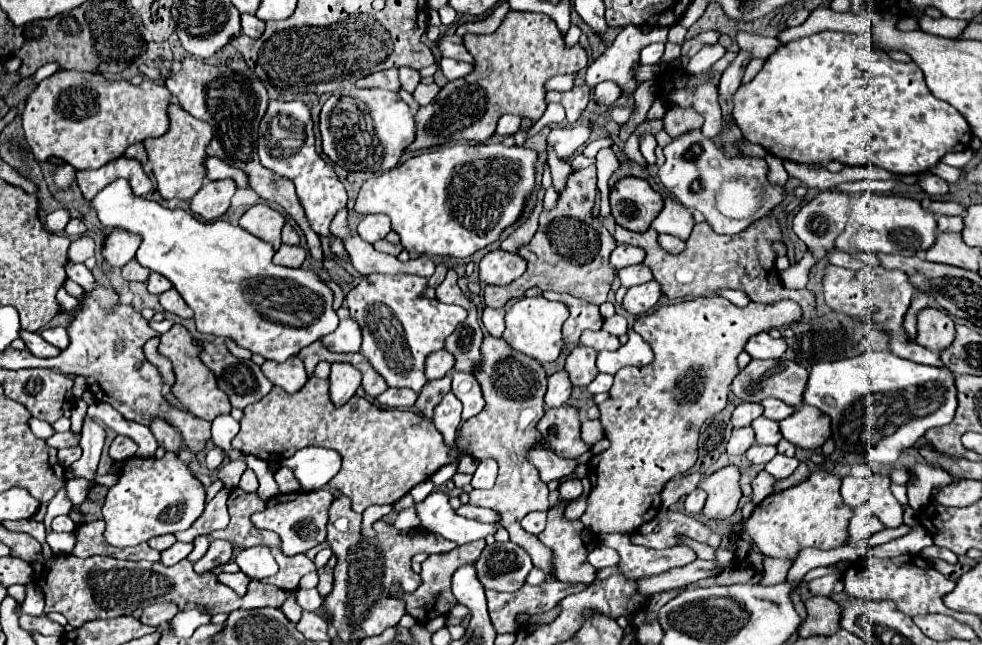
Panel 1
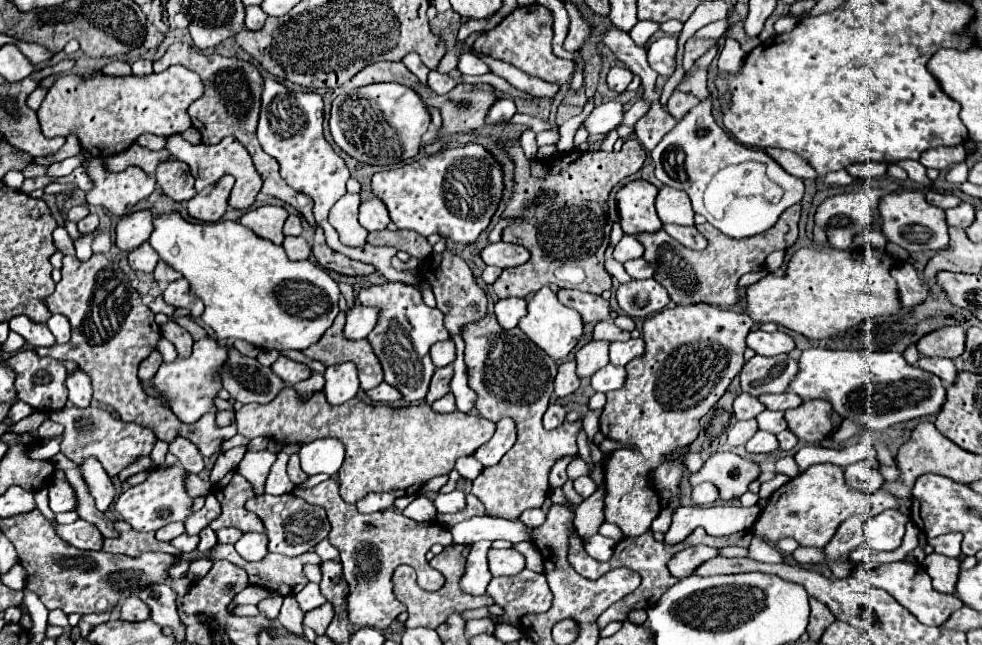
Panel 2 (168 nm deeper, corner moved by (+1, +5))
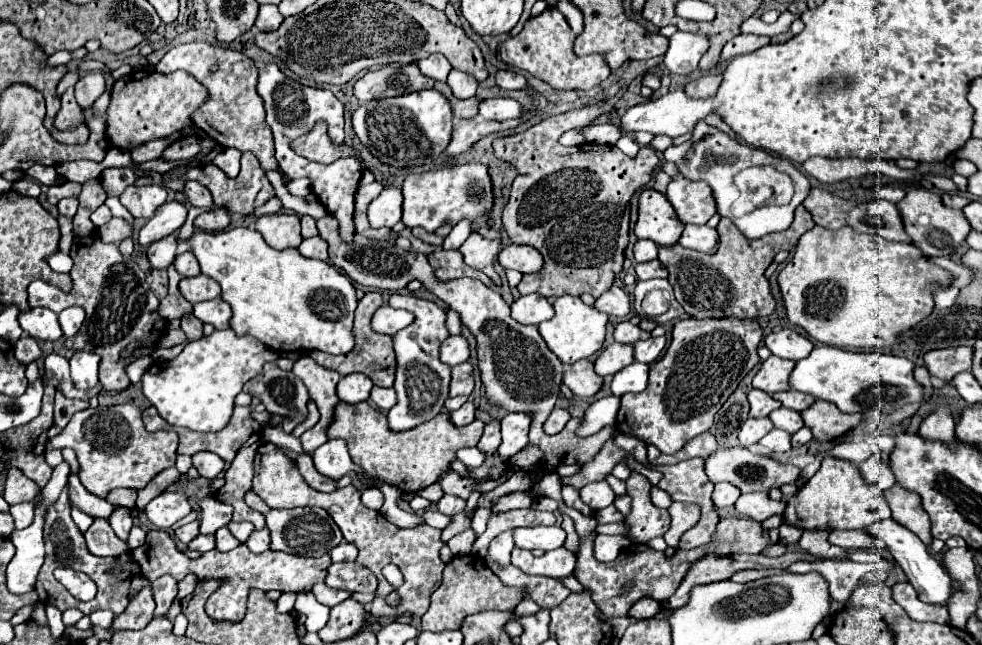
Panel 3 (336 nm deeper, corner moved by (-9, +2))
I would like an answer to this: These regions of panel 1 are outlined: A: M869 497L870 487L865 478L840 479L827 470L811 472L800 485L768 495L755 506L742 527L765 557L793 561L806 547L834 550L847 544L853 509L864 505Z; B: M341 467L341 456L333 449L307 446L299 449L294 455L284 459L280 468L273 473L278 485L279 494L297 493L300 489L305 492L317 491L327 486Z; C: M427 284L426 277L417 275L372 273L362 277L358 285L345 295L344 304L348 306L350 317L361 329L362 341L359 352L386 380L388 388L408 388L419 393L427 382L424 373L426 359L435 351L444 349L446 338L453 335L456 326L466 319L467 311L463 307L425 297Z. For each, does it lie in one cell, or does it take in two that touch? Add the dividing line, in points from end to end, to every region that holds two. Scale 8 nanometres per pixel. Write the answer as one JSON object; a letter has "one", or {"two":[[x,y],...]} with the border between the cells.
{"A":{"two":[[841,479],[840,496],[842,501],[852,510]]},"B":{"two":[[281,466],[287,466],[291,470],[301,487]]},"C":"one"}

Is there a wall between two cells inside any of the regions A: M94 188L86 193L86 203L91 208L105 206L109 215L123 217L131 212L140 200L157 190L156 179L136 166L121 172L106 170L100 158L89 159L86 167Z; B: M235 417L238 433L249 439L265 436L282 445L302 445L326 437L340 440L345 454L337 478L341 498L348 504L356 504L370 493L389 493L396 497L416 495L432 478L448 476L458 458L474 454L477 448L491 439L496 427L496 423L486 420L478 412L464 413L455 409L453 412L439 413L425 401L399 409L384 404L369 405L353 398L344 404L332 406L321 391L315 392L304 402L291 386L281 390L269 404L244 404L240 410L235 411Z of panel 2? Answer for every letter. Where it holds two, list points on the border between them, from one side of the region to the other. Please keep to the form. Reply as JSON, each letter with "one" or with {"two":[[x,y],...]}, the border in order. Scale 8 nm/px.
{"A":"one","B":"one"}

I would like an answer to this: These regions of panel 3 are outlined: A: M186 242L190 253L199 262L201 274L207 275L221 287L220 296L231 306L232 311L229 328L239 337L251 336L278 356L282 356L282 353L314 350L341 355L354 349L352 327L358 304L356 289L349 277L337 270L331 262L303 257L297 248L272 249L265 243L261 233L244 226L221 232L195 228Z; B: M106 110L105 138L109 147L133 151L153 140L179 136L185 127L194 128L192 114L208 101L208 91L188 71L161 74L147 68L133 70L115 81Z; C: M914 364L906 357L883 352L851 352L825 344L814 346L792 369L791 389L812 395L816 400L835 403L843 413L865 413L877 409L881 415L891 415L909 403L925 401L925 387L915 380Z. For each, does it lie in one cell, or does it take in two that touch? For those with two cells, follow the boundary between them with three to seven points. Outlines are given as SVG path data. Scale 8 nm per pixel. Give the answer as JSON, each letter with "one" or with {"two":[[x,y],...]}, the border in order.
{"A":"one","B":"one","C":"one"}

